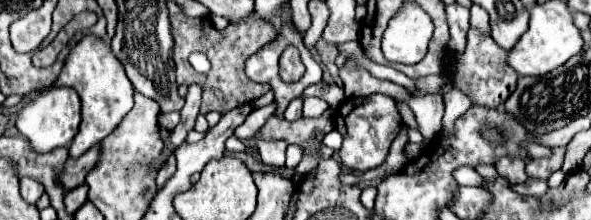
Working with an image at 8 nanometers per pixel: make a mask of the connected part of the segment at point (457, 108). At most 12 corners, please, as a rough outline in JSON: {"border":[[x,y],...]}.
{"border":[[461,90],[445,98],[443,130],[449,134],[459,114],[471,106]]}

